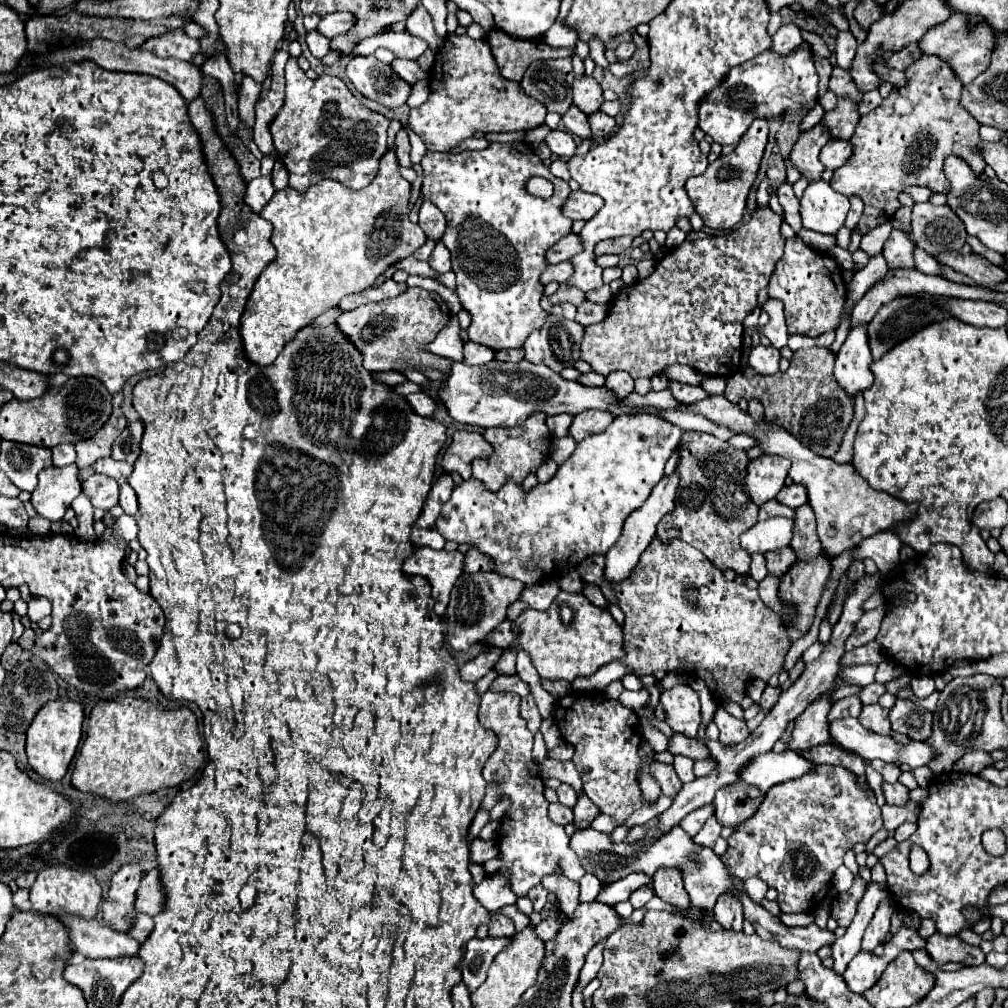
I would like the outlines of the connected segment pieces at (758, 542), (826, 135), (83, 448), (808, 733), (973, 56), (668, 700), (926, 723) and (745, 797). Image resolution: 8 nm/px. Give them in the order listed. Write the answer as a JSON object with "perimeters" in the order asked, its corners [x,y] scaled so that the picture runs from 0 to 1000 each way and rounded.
{"perimeters":[[[[766,513],[760,517],[752,517],[746,525],[738,527],[734,533],[736,545],[746,549],[762,549],[762,547],[772,547],[784,541],[786,535],[786,525],[788,517],[780,513]]],[[[813,120],[808,124],[804,130],[794,132],[790,144],[786,146],[784,160],[788,162],[790,168],[798,172],[802,180],[812,180],[815,176],[817,164],[813,162],[813,148],[823,140],[823,130],[821,126]]],[[[115,404],[109,412],[109,416],[103,420],[103,424],[89,434],[87,438],[79,438],[75,439],[75,463],[77,465],[85,465],[91,459],[95,459],[101,453],[109,451],[109,441],[113,439],[113,436],[121,430],[121,426],[125,424],[125,414],[121,412],[121,408]]],[[[821,688],[812,691],[796,709],[788,713],[788,723],[780,741],[784,745],[798,745],[813,737],[823,737],[823,725],[819,719],[821,703],[825,701]]],[[[944,13],[937,23],[921,29],[921,33],[917,33],[917,37],[911,41],[915,55],[929,55],[938,61],[954,84],[960,84],[960,80],[964,80],[972,70],[980,68],[984,55],[984,37],[980,37],[980,29],[968,29],[964,37],[960,37],[958,31],[960,29],[956,29],[956,17],[952,17],[952,13]]],[[[669,680],[667,684],[657,686],[655,697],[661,707],[661,717],[681,731],[690,731],[696,717],[692,688],[683,680]]],[[[889,693],[889,699],[883,703],[883,717],[885,723],[907,733],[907,735],[919,735],[925,729],[925,707],[901,693]]],[[[730,775],[730,779],[716,781],[708,791],[710,801],[710,813],[718,820],[732,820],[732,816],[738,816],[744,813],[750,803],[756,799],[758,787],[748,783],[746,779],[738,775]]]]}

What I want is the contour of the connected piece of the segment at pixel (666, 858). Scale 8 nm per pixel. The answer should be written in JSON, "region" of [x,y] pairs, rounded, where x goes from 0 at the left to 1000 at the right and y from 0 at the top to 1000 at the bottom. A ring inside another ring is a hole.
{"region":[[[669,820],[659,830],[653,830],[649,836],[633,834],[627,838],[623,838],[623,836],[609,838],[609,836],[605,836],[605,828],[599,828],[589,822],[579,822],[579,824],[571,824],[567,828],[565,840],[573,846],[581,866],[587,866],[595,874],[605,874],[605,876],[625,868],[627,864],[637,864],[641,868],[649,868],[653,860],[673,860],[679,866],[679,880],[685,888],[685,894],[692,902],[706,904],[714,888],[728,884],[728,872],[722,868],[714,850],[704,840],[690,838],[683,830],[683,826],[679,826],[675,820]]]}

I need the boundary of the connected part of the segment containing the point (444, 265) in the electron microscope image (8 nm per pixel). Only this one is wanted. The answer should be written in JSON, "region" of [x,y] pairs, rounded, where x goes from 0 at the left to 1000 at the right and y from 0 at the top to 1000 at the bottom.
{"region":[[[433,239],[433,245],[429,249],[429,253],[425,255],[425,263],[433,269],[433,271],[442,271],[446,269],[446,251],[442,247],[442,243],[438,239]]]}

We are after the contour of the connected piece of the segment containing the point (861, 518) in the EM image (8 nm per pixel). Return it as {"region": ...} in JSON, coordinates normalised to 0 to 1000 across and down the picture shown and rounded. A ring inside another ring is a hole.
{"region":[[[704,392],[704,394],[700,394],[698,398],[694,398],[694,402],[687,402],[687,406],[683,406],[683,408],[696,410],[698,414],[702,414],[704,418],[710,418],[712,422],[724,422],[724,426],[728,426],[730,430],[744,430],[746,434],[750,434],[750,436],[754,438],[754,443],[758,445],[758,449],[774,451],[774,453],[780,453],[780,455],[784,455],[784,457],[786,457],[784,473],[786,473],[786,477],[788,477],[788,479],[796,479],[796,481],[800,481],[800,485],[802,485],[802,501],[806,503],[806,507],[808,507],[808,511],[810,511],[810,527],[812,527],[812,535],[813,535],[813,539],[815,539],[815,551],[817,551],[817,553],[821,553],[821,555],[831,553],[835,547],[845,545],[845,543],[847,543],[847,541],[851,541],[855,535],[859,535],[859,533],[863,533],[863,531],[867,531],[867,529],[871,529],[871,527],[885,527],[885,525],[889,525],[889,521],[895,517],[895,511],[903,511],[903,515],[909,511],[909,505],[911,505],[911,501],[909,501],[909,499],[897,499],[897,497],[893,497],[893,495],[889,495],[889,493],[885,493],[885,491],[881,491],[881,489],[877,489],[877,487],[869,487],[869,485],[865,485],[865,483],[863,483],[863,481],[861,481],[861,479],[859,479],[859,477],[857,477],[857,475],[849,469],[849,465],[847,465],[845,461],[831,461],[831,459],[827,459],[825,455],[819,455],[819,453],[813,453],[813,451],[810,451],[810,449],[806,449],[802,443],[794,441],[794,438],[790,438],[790,434],[786,434],[784,430],[778,430],[778,426],[766,426],[766,422],[758,422],[758,418],[748,420],[748,416],[744,414],[744,410],[736,410],[732,402],[726,402],[726,400],[724,400],[724,398],[720,398],[716,392]]]}

